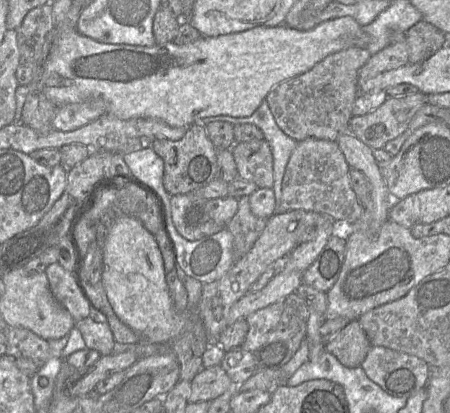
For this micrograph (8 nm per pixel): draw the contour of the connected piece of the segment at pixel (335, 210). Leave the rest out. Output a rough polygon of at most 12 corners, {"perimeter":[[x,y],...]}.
{"perimeter":[[298,141],[278,213],[322,213],[343,226],[364,207],[336,141]]}

